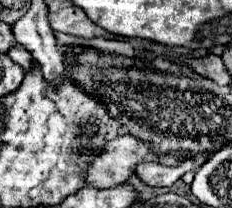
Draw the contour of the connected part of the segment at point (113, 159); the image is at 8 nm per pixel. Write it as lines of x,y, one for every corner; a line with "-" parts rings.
121,135
109,141
103,151
89,163
83,179
87,187
109,189
123,185
131,175
135,175
135,165
141,161
157,161
175,167
173,159
157,159
141,141
131,135

